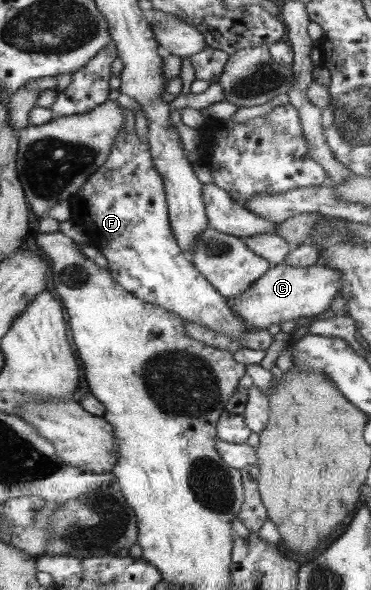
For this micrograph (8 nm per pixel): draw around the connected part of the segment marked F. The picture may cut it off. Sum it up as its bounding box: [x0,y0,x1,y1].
[69,127,273,351]

